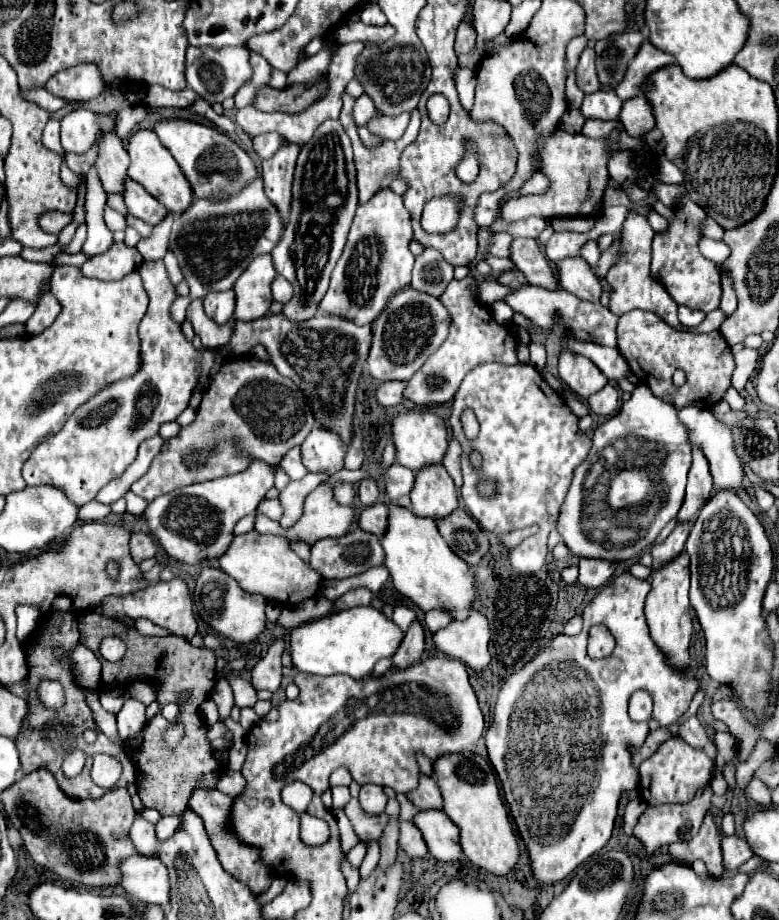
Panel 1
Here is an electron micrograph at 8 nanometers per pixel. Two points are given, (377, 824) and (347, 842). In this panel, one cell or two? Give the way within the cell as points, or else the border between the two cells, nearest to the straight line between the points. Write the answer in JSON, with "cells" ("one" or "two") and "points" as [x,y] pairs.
{"cells":"two","points":[[343,809],[343,812],[351,821],[357,836],[361,840]]}

